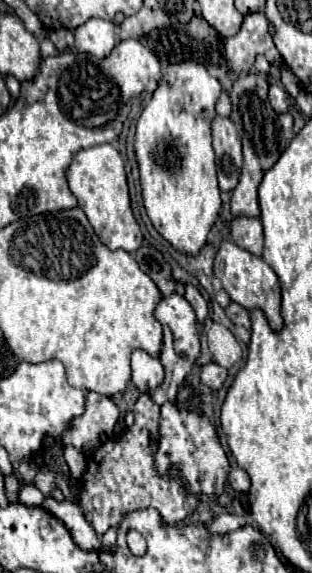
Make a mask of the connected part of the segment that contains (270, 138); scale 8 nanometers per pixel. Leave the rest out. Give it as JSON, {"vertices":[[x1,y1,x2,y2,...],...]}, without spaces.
{"vertices":[[247,73,241,75,231,89,231,103,233,103,233,113,231,121,235,123,241,139,243,139,243,171,239,177,239,185,233,189,231,195,231,215,233,217,259,217,259,203,257,203,257,187,265,175,267,169,271,169,279,155,281,155,281,125,277,121,277,113,269,105,267,99,269,83,267,75,263,73]]}

